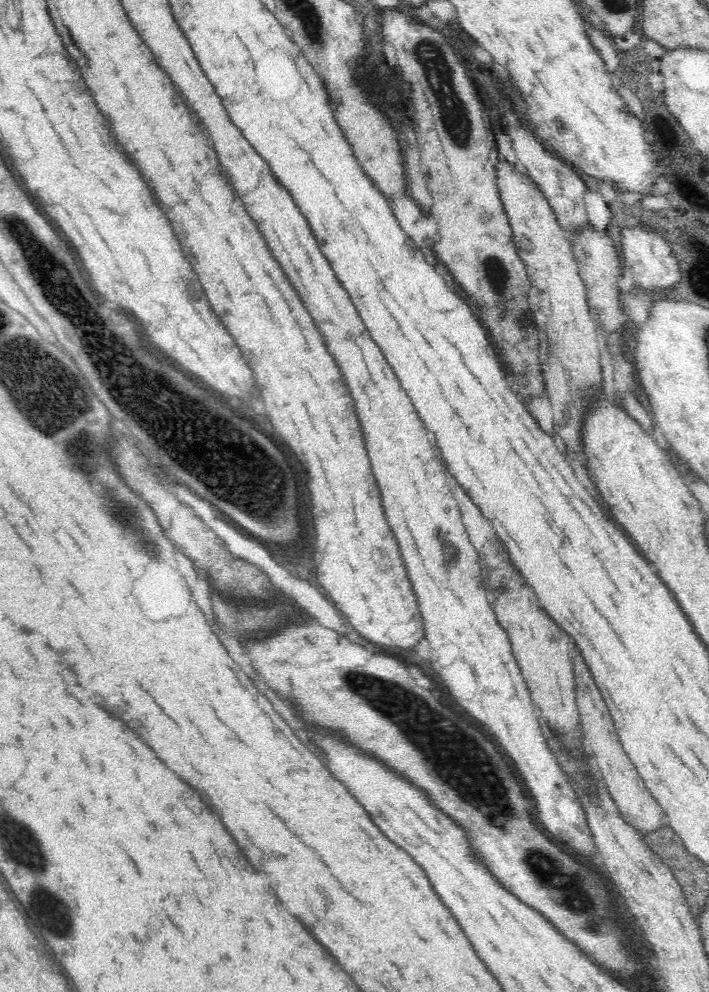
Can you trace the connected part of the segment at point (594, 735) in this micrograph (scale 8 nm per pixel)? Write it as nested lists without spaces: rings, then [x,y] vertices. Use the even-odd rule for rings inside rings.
[[[574,644],[572,645],[572,659],[576,683],[576,702],[579,711],[579,727],[581,728],[581,734],[583,734],[584,748],[589,751],[592,762],[599,772],[599,777],[606,783],[606,788],[618,805],[618,810],[626,823],[636,827],[641,833],[655,831],[662,826],[665,813],[650,794],[644,784],[644,779],[625,753],[618,738],[616,727],[614,727],[609,708],[594,682],[594,677],[588,669],[584,657]]]

